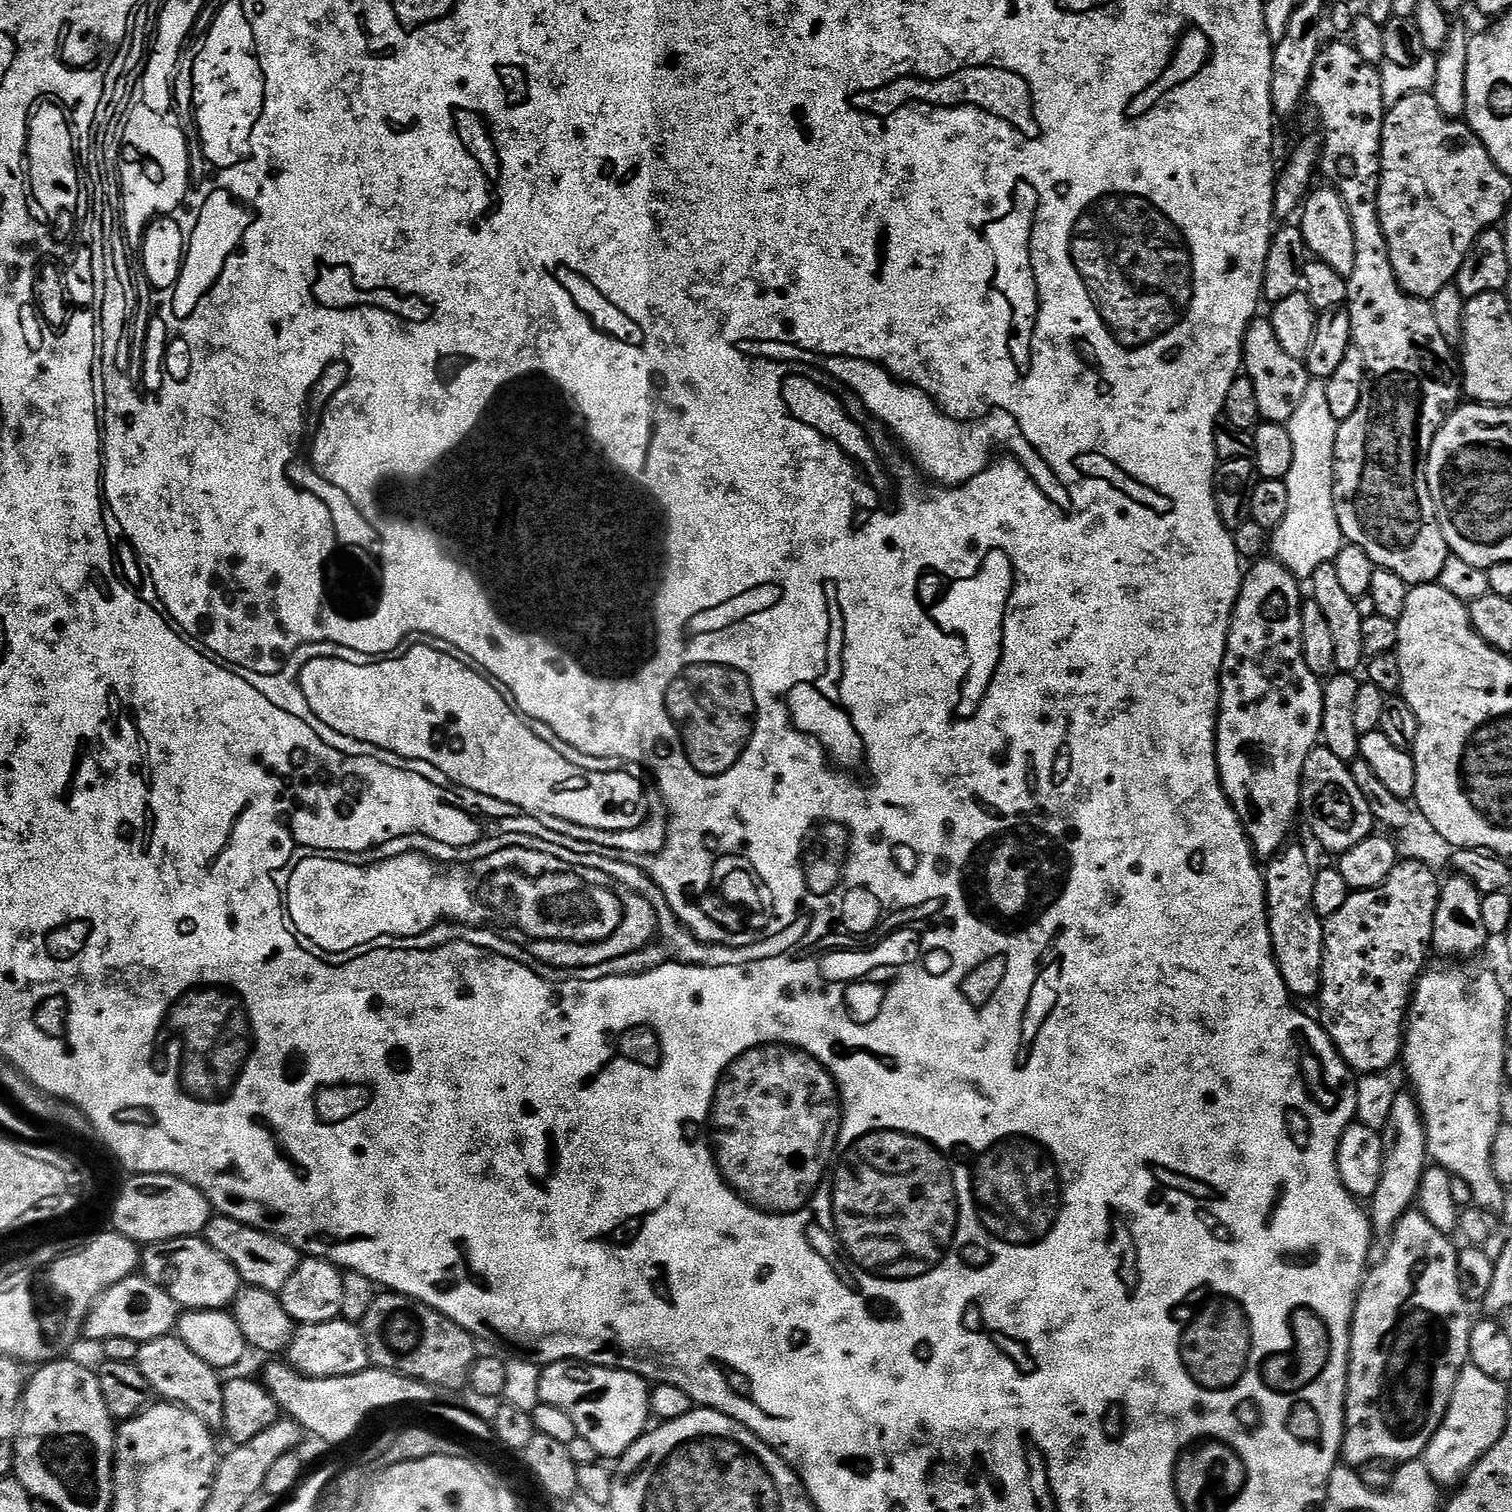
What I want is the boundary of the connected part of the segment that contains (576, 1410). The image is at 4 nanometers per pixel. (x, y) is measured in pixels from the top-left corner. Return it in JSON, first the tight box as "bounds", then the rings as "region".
{"bounds":[540,1360,652,1458],"region":[[[570,1360],[549,1364],[541,1371],[540,1403],[566,1410],[574,1421],[576,1435],[593,1444],[601,1458],[623,1456],[625,1450],[644,1435],[652,1410],[650,1384],[644,1377],[620,1368],[600,1368],[597,1364]]]}

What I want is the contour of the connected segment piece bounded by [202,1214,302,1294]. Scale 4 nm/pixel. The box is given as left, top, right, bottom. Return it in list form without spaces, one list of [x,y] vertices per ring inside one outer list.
[[[213,1215],[202,1236],[210,1247],[226,1258],[226,1262],[230,1262],[230,1266],[234,1266],[234,1270],[238,1270],[245,1285],[277,1294],[284,1289],[286,1282],[290,1282],[290,1274],[294,1274],[302,1259],[300,1251],[281,1236],[251,1228],[229,1216]]]

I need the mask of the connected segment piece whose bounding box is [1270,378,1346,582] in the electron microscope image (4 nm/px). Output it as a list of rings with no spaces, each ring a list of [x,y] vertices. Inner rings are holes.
[[[1309,379],[1306,394],[1294,410],[1294,418],[1286,425],[1290,442],[1294,442],[1294,466],[1290,466],[1287,486],[1290,490],[1290,510],[1270,536],[1270,552],[1275,560],[1301,582],[1311,581],[1318,566],[1330,564],[1346,541],[1338,526],[1334,510],[1334,446],[1339,423],[1330,411],[1324,381]]]

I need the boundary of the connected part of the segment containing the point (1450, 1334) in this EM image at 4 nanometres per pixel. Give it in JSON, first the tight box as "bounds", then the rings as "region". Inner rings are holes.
{"bounds":[1340,1210,1474,1470],"region":[[[1413,1210],[1396,1223],[1384,1257],[1367,1269],[1356,1296],[1350,1334],[1344,1444],[1340,1448],[1347,1467],[1360,1470],[1388,1460],[1393,1460],[1396,1466],[1410,1460],[1419,1461],[1443,1422],[1455,1383],[1470,1363],[1470,1334],[1474,1323],[1474,1316],[1468,1313],[1470,1301],[1462,1294],[1462,1286],[1458,1286],[1458,1248],[1452,1242],[1434,1230],[1418,1210]]]}

